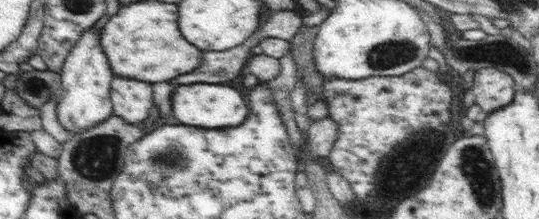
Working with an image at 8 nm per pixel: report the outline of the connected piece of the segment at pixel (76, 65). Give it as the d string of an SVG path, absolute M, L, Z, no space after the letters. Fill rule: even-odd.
M92 28L81 34L81 38L64 60L62 70L59 72L62 81L56 114L59 124L68 132L77 134L86 131L91 126L105 122L113 114L110 88L114 74L108 60L101 47L100 32L93 31Z

